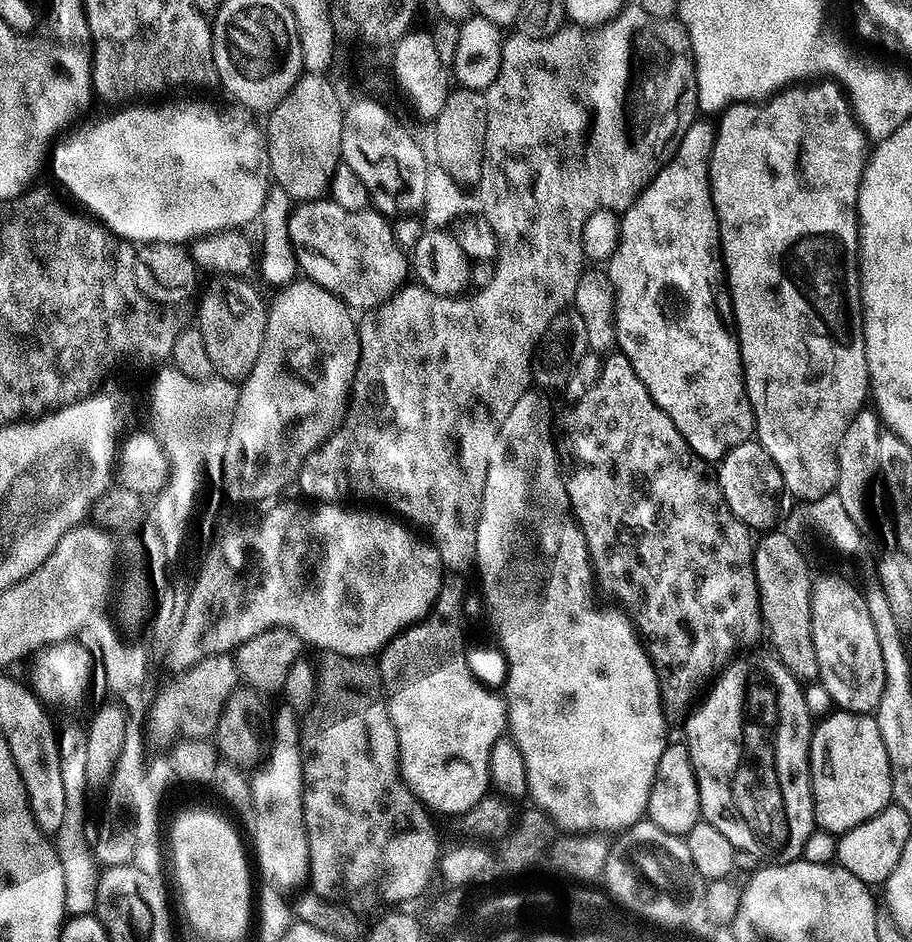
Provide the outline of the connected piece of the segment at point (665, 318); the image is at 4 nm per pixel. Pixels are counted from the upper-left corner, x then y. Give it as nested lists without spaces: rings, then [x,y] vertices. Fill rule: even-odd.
[[[697,118],[697,119],[696,119],[696,121],[695,121],[695,122],[693,122],[693,124],[692,124],[692,125],[691,125],[691,126],[690,126],[690,130],[686,130],[686,134],[682,134],[682,142],[678,142],[678,146],[677,146],[677,147],[676,147],[676,153],[675,153],[675,154],[673,154],[673,155],[672,155],[672,157],[670,157],[670,159],[668,159],[668,160],[667,160],[667,162],[666,162],[666,163],[665,163],[665,164],[664,164],[664,165],[663,165],[663,166],[661,166],[661,168],[660,168],[660,169],[659,169],[659,170],[658,170],[658,174],[657,174],[657,175],[656,175],[656,177],[654,177],[654,178],[653,178],[653,180],[651,180],[651,181],[650,181],[650,182],[649,182],[649,183],[648,183],[648,185],[646,185],[646,186],[645,186],[645,187],[644,187],[644,188],[643,188],[643,189],[642,189],[642,190],[641,190],[641,192],[640,192],[640,196],[639,196],[639,197],[638,197],[638,199],[637,199],[637,200],[636,200],[636,201],[635,201],[635,202],[634,202],[634,203],[633,203],[633,204],[632,204],[632,205],[631,205],[631,206],[630,206],[630,207],[628,207],[628,208],[625,208],[625,209],[624,209],[624,211],[623,211],[623,213],[622,213],[622,215],[621,215],[621,216],[620,216],[620,241],[619,241],[619,242],[618,242],[618,246],[617,246],[617,247],[616,247],[616,249],[615,249],[615,250],[614,250],[614,254],[613,254],[613,255],[612,255],[612,257],[610,257],[610,258],[609,258],[609,260],[607,260],[607,261],[606,261],[606,271],[607,271],[607,273],[608,273],[608,277],[609,277],[609,278],[610,278],[610,282],[611,282],[611,283],[612,283],[612,285],[613,285],[613,286],[614,286],[614,294],[615,294],[615,295],[616,295],[616,342],[615,342],[615,347],[616,347],[616,348],[617,348],[617,349],[619,349],[619,351],[622,351],[622,352],[624,352],[624,353],[625,353],[625,354],[626,354],[626,358],[630,358],[630,366],[634,366],[634,374],[638,374],[638,378],[642,378],[642,382],[643,382],[643,383],[644,383],[644,385],[645,385],[645,386],[646,386],[646,390],[650,390],[650,394],[651,394],[651,395],[652,395],[652,397],[653,397],[653,398],[654,398],[654,402],[655,402],[655,403],[656,403],[656,405],[658,405],[658,406],[659,406],[659,408],[660,408],[660,409],[661,409],[661,410],[662,410],[662,411],[663,411],[663,412],[664,412],[664,413],[665,413],[665,414],[667,414],[667,415],[668,415],[668,416],[669,416],[669,418],[671,418],[671,419],[672,419],[672,421],[673,421],[673,422],[674,422],[674,426],[678,426],[678,430],[679,430],[679,431],[680,431],[680,433],[681,433],[681,434],[682,434],[682,438],[686,438],[686,442],[687,442],[687,443],[688,443],[688,444],[689,444],[689,445],[690,445],[690,447],[692,447],[692,449],[693,449],[693,450],[694,450],[694,452],[695,452],[695,453],[696,453],[696,454],[698,454],[698,455],[699,455],[699,456],[703,456],[703,457],[705,457],[705,458],[713,458],[713,457],[712,457],[712,456],[716,456],[716,457],[715,457],[715,458],[722,458],[722,457],[723,457],[723,456],[724,456],[724,455],[725,455],[725,454],[727,454],[727,453],[728,453],[728,451],[730,451],[730,450],[731,450],[731,448],[733,448],[733,447],[734,447],[734,446],[738,446],[738,445],[739,445],[739,444],[741,444],[741,443],[742,443],[742,442],[746,442],[746,441],[747,441],[747,440],[751,440],[751,439],[753,439],[753,436],[754,436],[754,433],[755,433],[755,430],[756,430],[756,416],[755,416],[755,414],[754,414],[754,413],[753,413],[753,412],[752,412],[752,406],[751,406],[751,404],[750,404],[750,398],[749,398],[749,397],[748,397],[748,395],[747,395],[747,394],[746,394],[746,386],[745,386],[745,385],[744,385],[744,367],[743,367],[743,366],[742,366],[742,358],[741,358],[741,357],[740,357],[740,343],[739,343],[739,342],[738,342],[738,338],[737,338],[737,337],[736,337],[736,334],[735,334],[735,331],[733,331],[733,329],[732,329],[732,328],[731,328],[731,327],[730,327],[730,324],[729,324],[729,321],[728,321],[728,320],[727,320],[727,319],[726,319],[726,316],[725,316],[725,320],[726,320],[726,321],[724,321],[724,316],[723,316],[723,314],[722,314],[722,313],[720,313],[720,312],[719,312],[719,310],[718,310],[718,309],[716,309],[716,295],[718,295],[718,294],[719,294],[719,292],[722,292],[722,289],[723,289],[723,288],[724,288],[724,287],[725,287],[725,284],[726,284],[726,273],[725,273],[725,271],[724,271],[724,262],[723,262],[723,260],[721,260],[721,259],[720,259],[720,227],[719,227],[719,226],[718,226],[718,218],[717,218],[717,217],[716,217],[716,207],[715,207],[715,206],[714,206],[714,202],[713,202],[713,201],[712,201],[712,187],[711,187],[711,186],[710,186],[710,154],[711,154],[711,153],[712,153],[712,151],[713,151],[713,150],[714,150],[714,142],[715,142],[715,141],[716,141],[716,124],[715,124],[715,123],[713,123],[713,121],[711,121],[711,122],[710,122],[710,121],[708,121],[708,120],[711,120],[711,119],[708,119],[708,118]]]

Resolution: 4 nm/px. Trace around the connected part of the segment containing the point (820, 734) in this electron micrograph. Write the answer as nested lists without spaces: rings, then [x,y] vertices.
[[[843,710],[829,712],[812,729],[812,749],[808,751],[808,758],[812,765],[812,805],[816,823],[823,831],[849,832],[893,803],[892,767],[890,758],[886,758],[886,742],[882,742],[882,730],[878,730],[875,715]]]

